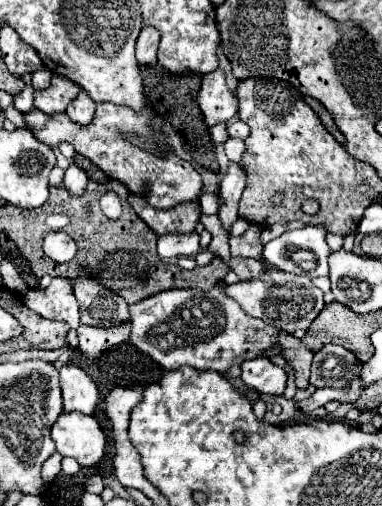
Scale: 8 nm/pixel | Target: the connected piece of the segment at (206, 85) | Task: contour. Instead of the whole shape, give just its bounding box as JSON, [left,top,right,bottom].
[197,70,237,126]

